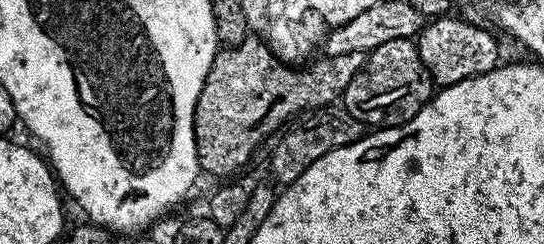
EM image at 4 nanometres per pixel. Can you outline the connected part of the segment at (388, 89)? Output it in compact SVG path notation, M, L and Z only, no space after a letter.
M414 38L388 40L380 44L380 48L366 55L366 62L352 76L352 84L342 93L340 102L356 120L363 122L368 128L383 126L403 126L420 108L424 108L434 97L436 87L428 68L424 68L424 60L420 60L418 43Z

